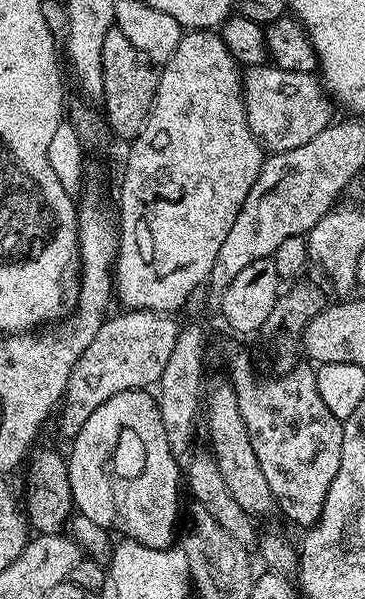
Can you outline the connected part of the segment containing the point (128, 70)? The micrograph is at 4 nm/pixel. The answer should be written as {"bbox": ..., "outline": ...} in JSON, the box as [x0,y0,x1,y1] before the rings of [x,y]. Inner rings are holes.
{"bbox":[103,27,158,143],"outline":[[[116,27],[107,31],[103,42],[103,116],[110,134],[131,143],[143,131],[155,99],[158,76],[153,61],[133,46],[123,31]]]}

